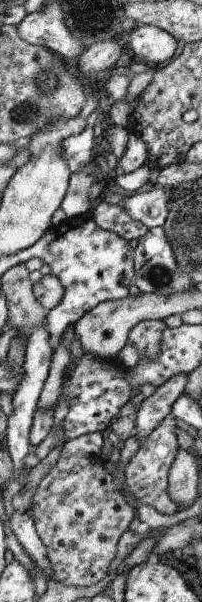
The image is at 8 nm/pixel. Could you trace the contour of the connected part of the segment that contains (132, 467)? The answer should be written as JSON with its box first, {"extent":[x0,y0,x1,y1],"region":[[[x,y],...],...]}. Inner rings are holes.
{"extent":[125,414,180,515],"region":[[[173,414],[168,415],[161,423],[159,427],[156,427],[152,434],[144,443],[141,443],[140,449],[136,451],[135,455],[132,455],[130,461],[126,465],[125,475],[128,491],[136,498],[141,504],[152,506],[156,511],[161,514],[172,515],[180,512],[180,505],[174,503],[168,495],[168,477],[171,466],[179,451],[177,443],[176,429],[176,417]]]}

